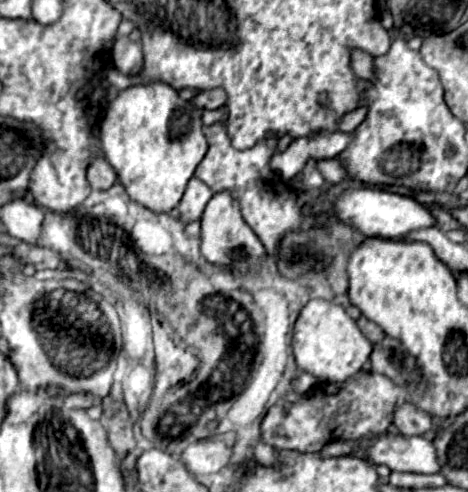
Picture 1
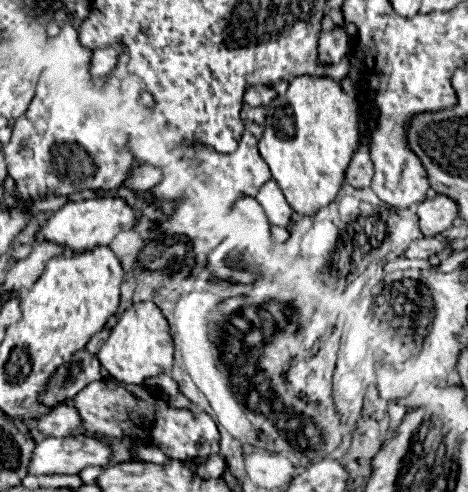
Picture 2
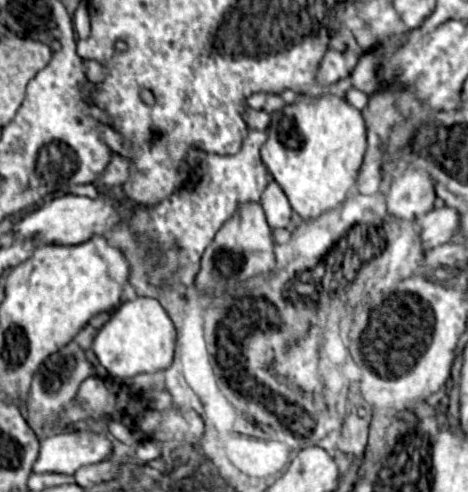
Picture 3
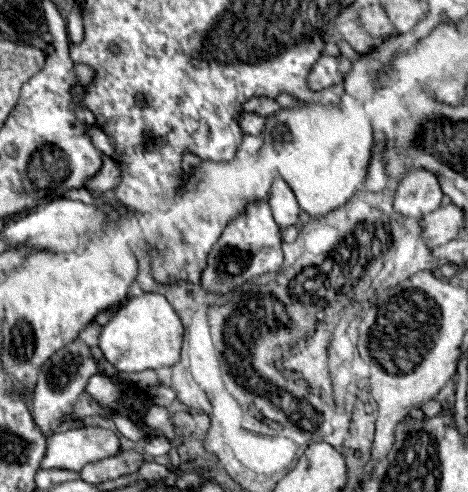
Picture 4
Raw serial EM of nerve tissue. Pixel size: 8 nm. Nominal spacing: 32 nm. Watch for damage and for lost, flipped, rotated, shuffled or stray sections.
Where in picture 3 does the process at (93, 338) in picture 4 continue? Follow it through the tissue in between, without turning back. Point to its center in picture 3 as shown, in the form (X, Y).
(84, 340)

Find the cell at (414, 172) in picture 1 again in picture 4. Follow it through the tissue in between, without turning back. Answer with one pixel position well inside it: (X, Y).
(40, 154)

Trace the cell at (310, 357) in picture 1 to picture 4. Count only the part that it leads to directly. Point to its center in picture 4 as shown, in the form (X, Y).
(145, 332)

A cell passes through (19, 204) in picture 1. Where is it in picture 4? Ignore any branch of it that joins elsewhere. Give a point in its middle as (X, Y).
(437, 228)

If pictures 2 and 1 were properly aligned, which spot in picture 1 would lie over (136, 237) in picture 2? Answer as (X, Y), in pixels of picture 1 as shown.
(336, 231)

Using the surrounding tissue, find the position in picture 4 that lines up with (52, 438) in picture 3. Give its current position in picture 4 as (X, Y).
(59, 434)

